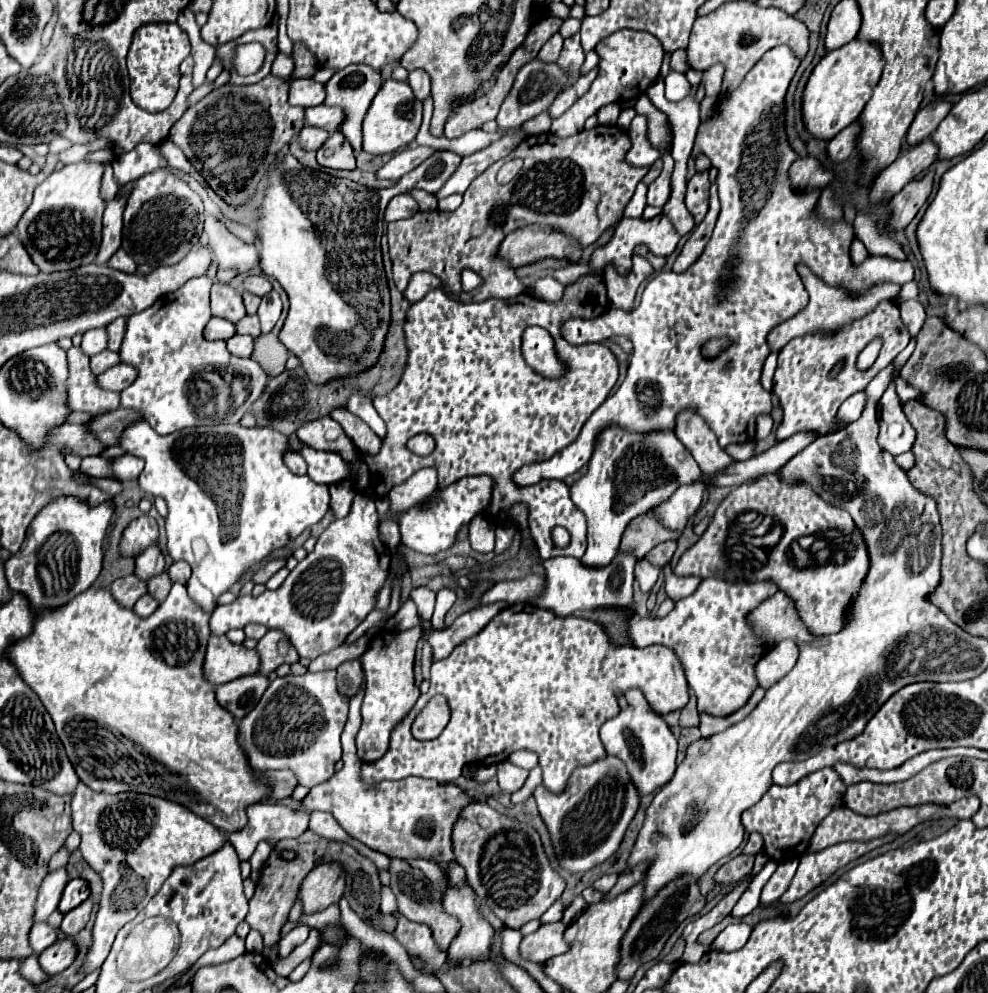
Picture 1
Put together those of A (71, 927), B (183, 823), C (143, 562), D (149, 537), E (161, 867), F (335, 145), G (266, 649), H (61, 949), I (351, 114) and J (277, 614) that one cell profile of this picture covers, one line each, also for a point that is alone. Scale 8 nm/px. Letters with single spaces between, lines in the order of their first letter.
A
B E
C
D
F
G
H
I
J

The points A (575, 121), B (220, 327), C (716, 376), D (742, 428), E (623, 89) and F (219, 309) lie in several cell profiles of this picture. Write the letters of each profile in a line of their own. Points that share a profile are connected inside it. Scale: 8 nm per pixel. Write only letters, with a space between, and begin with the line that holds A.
A E
B
C D
F

